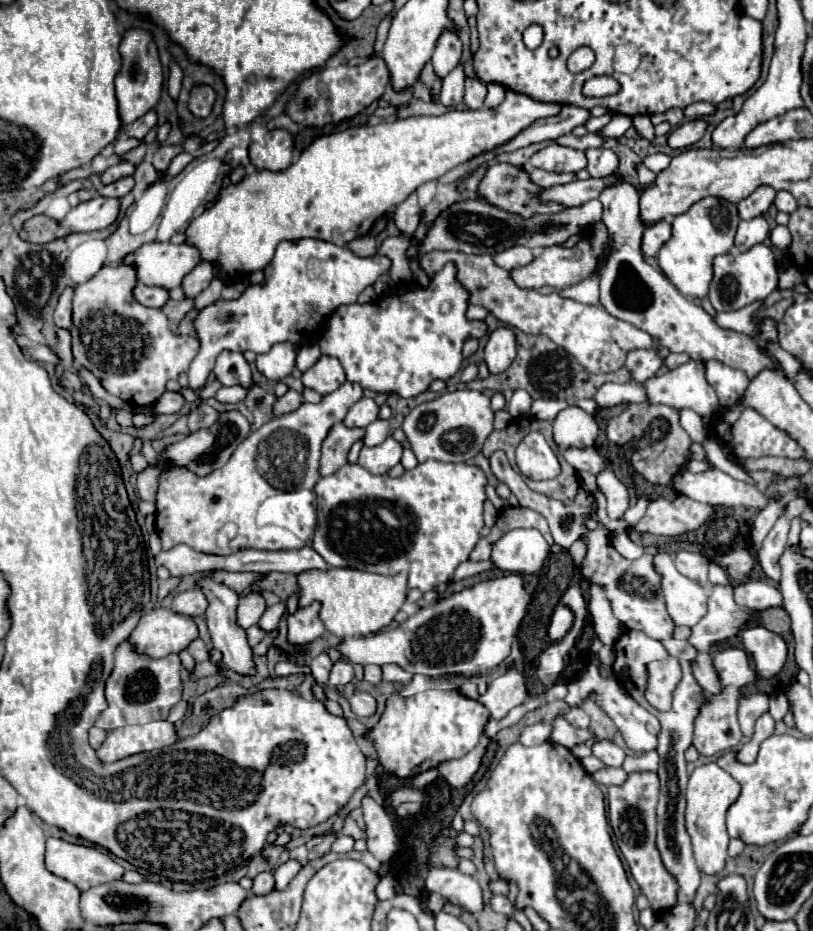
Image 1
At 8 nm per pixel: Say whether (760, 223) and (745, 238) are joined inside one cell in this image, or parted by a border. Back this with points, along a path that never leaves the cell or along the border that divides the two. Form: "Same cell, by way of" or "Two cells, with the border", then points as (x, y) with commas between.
Same cell, by way of (741, 235)

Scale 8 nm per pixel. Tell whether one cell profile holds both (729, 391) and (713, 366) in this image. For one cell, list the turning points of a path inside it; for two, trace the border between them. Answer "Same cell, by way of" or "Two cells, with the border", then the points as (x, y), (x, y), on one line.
Same cell, by way of (725, 387)

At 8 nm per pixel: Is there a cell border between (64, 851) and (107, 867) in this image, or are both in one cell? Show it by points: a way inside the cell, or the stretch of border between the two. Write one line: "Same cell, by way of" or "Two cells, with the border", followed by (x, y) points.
Same cell, by way of (86, 858)

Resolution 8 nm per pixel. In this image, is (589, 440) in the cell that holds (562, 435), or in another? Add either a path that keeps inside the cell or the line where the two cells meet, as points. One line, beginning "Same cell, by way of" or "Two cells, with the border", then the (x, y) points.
Same cell, by way of (586, 436)

